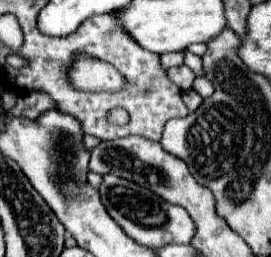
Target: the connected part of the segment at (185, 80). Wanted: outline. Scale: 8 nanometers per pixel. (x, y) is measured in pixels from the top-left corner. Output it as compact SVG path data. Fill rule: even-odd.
M187 65L171 67L171 69L169 69L169 77L171 77L171 81L177 83L183 91L192 88L193 81L195 81L195 75L193 75L193 71L191 71Z

